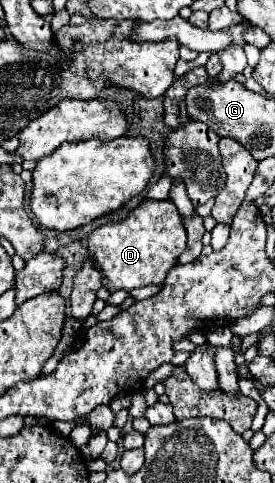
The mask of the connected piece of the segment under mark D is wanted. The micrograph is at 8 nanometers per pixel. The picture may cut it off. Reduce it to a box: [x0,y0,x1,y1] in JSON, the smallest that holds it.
[88,200,186,292]

